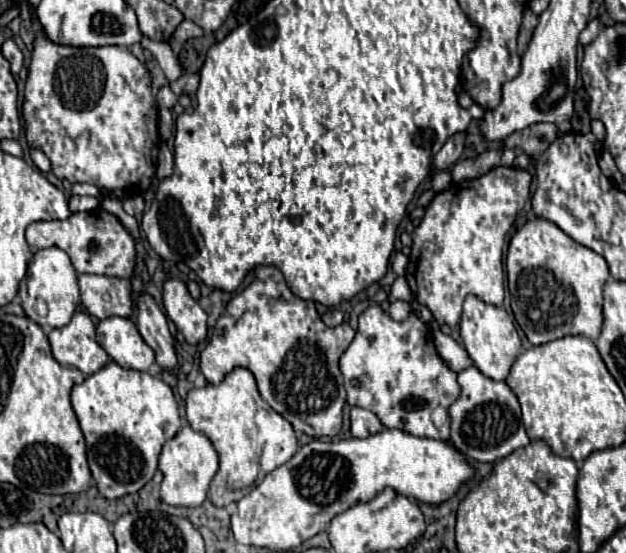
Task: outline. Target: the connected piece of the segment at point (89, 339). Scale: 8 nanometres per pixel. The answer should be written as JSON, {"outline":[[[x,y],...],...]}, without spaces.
{"outline":[[[75,313],[73,319],[49,333],[53,357],[61,365],[77,367],[83,375],[99,371],[107,361],[107,353],[95,341],[95,325],[87,313]]]}

